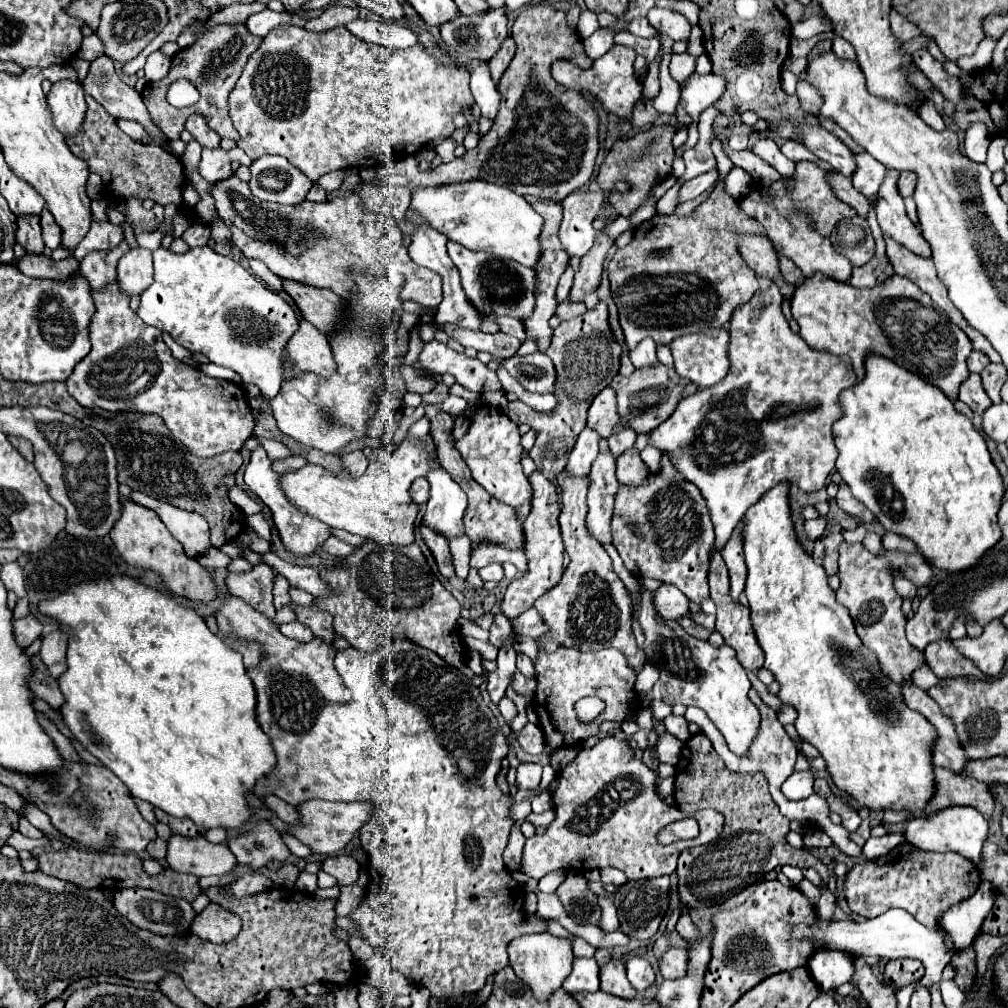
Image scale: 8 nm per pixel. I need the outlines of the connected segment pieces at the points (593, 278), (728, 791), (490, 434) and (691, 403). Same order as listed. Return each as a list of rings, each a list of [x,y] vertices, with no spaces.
[[[602,233],[596,237],[596,243],[592,245],[592,249],[582,257],[580,263],[580,271],[574,277],[574,287],[570,291],[570,299],[574,301],[582,301],[584,293],[588,291],[596,291],[596,287],[600,285],[600,275],[602,275],[602,263],[604,257],[608,253],[608,249],[614,245],[614,239],[604,237]]]
[[[692,735],[690,743],[684,743],[674,779],[674,801],[680,811],[694,813],[696,809],[710,807],[726,817],[724,829],[716,841],[684,849],[678,857],[678,895],[684,905],[692,909],[716,907],[742,893],[776,865],[794,865],[800,869],[814,865],[810,853],[790,847],[784,839],[790,831],[790,821],[780,815],[772,801],[764,775],[736,775],[736,771],[728,771],[706,735]]]
[[[478,405],[470,415],[470,427],[462,439],[458,439],[456,449],[472,471],[472,479],[482,485],[494,499],[518,509],[532,497],[532,487],[522,471],[520,457],[524,447],[520,445],[518,425],[502,411],[490,405]]]
[[[772,283],[764,293],[756,293],[746,305],[736,307],[730,321],[730,373],[714,387],[684,397],[676,411],[652,431],[650,445],[670,455],[672,465],[692,481],[708,501],[716,531],[716,551],[728,543],[734,527],[760,495],[780,481],[798,485],[802,491],[818,491],[834,469],[838,451],[832,439],[832,423],[840,417],[838,395],[856,383],[848,357],[816,351],[790,331],[780,309],[782,295]]]

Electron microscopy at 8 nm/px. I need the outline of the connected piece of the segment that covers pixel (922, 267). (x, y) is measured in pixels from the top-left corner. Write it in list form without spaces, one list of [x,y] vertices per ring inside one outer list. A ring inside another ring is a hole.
[[[884,235],[884,241],[886,241],[886,255],[888,255],[888,259],[894,267],[894,273],[908,277],[924,293],[928,293],[946,311],[950,321],[956,323],[970,337],[976,351],[986,353],[990,357],[990,361],[1000,361],[1000,355],[996,355],[996,351],[990,347],[988,339],[982,333],[978,333],[974,327],[970,327],[966,323],[966,319],[960,315],[960,311],[956,311],[956,307],[952,307],[952,301],[948,299],[946,287],[936,277],[934,263],[930,259],[924,259],[922,255],[916,255],[912,251],[908,251],[906,247],[900,247],[894,239],[888,239],[886,235]]]

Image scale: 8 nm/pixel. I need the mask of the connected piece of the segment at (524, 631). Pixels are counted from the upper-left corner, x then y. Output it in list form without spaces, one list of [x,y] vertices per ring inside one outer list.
[[[534,609],[524,611],[516,619],[510,619],[510,625],[512,625],[512,629],[518,635],[528,635],[528,637],[534,637],[534,639],[540,637],[540,635],[544,635],[544,631],[546,631],[546,627],[542,625],[542,619],[540,619],[538,611],[534,611]]]

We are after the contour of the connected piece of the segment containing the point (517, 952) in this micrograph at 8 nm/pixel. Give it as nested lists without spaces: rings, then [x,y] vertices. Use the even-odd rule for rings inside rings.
[[[530,933],[512,939],[508,945],[508,955],[510,955],[510,967],[516,971],[520,979],[524,979],[526,985],[532,987],[536,999],[546,999],[552,991],[562,987],[562,981],[570,975],[572,971],[572,945],[564,937],[554,937],[550,933]]]

